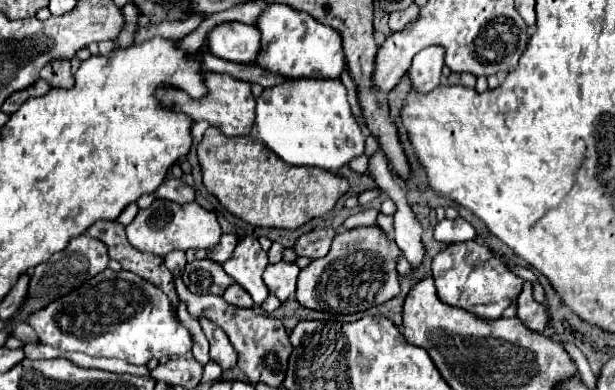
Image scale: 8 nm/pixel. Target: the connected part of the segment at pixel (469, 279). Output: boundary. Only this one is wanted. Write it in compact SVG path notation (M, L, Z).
M476 240L448 244L442 252L438 252L432 262L432 276L436 284L436 294L444 304L468 310L488 320L500 318L504 308L516 302L524 282L522 278L512 274L506 264L490 252L490 248L478 244Z

